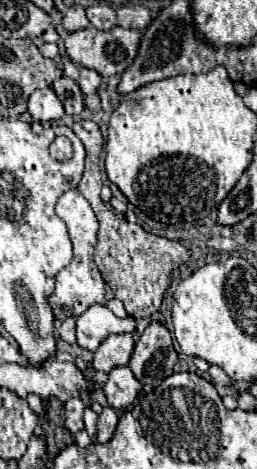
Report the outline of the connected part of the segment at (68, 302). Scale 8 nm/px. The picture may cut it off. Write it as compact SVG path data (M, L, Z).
M77 188L67 190L59 200L57 200L57 216L63 218L63 222L69 228L69 238L73 242L73 260L67 268L63 268L57 274L55 280L55 292L49 298L51 306L53 306L53 314L57 320L65 320L69 316L77 318L79 314L83 314L89 306L93 304L103 304L105 302L105 282L97 270L97 266L93 264L93 250L97 246L97 232L99 232L99 222L95 218L95 212L91 210L89 202L81 196L81 192Z

